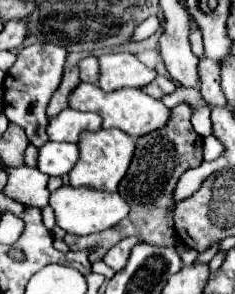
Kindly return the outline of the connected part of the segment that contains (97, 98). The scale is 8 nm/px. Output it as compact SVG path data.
M85 82L79 84L77 90L73 90L73 96L69 96L69 108L81 110L81 112L97 112L103 118L103 128L119 128L133 138L161 130L167 124L171 114L161 100L151 98L143 90L121 88L115 92L103 92L99 86L85 84Z

